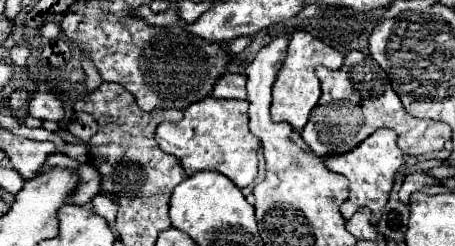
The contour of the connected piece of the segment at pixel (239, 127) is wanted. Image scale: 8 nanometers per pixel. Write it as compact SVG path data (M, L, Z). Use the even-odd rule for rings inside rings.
M206 97L192 103L184 111L180 123L162 123L156 129L156 143L164 153L176 155L188 175L204 169L214 169L226 175L236 187L248 187L258 175L258 147L260 141L248 129L248 101Z

